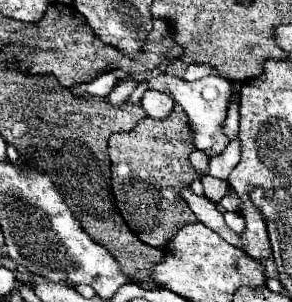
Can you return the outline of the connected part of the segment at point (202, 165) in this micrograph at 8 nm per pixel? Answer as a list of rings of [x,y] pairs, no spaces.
[[[196,150],[194,154],[190,155],[189,158],[194,169],[202,176],[208,174],[208,156],[206,156],[203,152]]]

